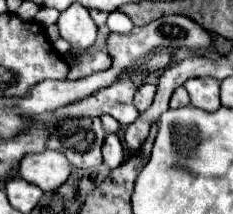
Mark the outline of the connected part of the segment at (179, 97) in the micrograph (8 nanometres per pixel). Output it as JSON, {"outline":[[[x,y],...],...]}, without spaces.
{"outline":[[[184,86],[176,88],[174,94],[172,94],[172,98],[170,98],[170,108],[184,108],[184,106],[188,106],[188,104],[190,104],[190,98],[188,98],[186,88],[184,88]]]}

